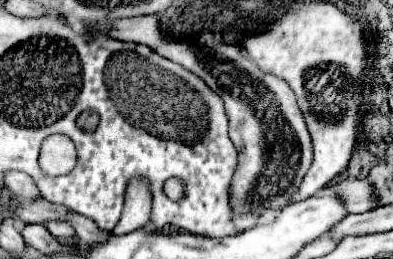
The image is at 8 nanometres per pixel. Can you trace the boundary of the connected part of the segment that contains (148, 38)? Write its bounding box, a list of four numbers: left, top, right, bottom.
[98,17,312,215]

